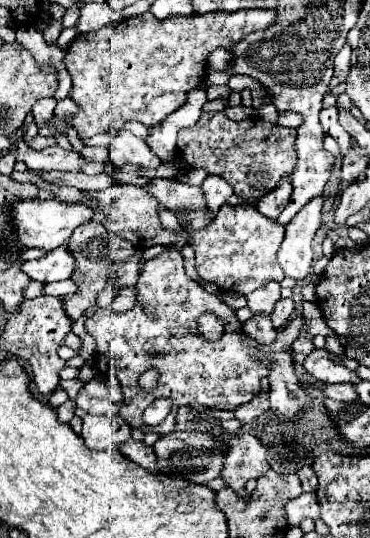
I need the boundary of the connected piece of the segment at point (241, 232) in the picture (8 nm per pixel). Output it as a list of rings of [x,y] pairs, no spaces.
[[[224,205],[224,207],[220,207],[212,225],[194,233],[188,241],[196,253],[196,269],[198,269],[200,277],[204,281],[216,283],[220,287],[220,291],[248,295],[254,289],[264,287],[264,283],[268,283],[268,281],[282,281],[284,279],[284,273],[276,261],[276,253],[280,249],[280,243],[284,241],[284,225],[260,215],[252,205]]]

